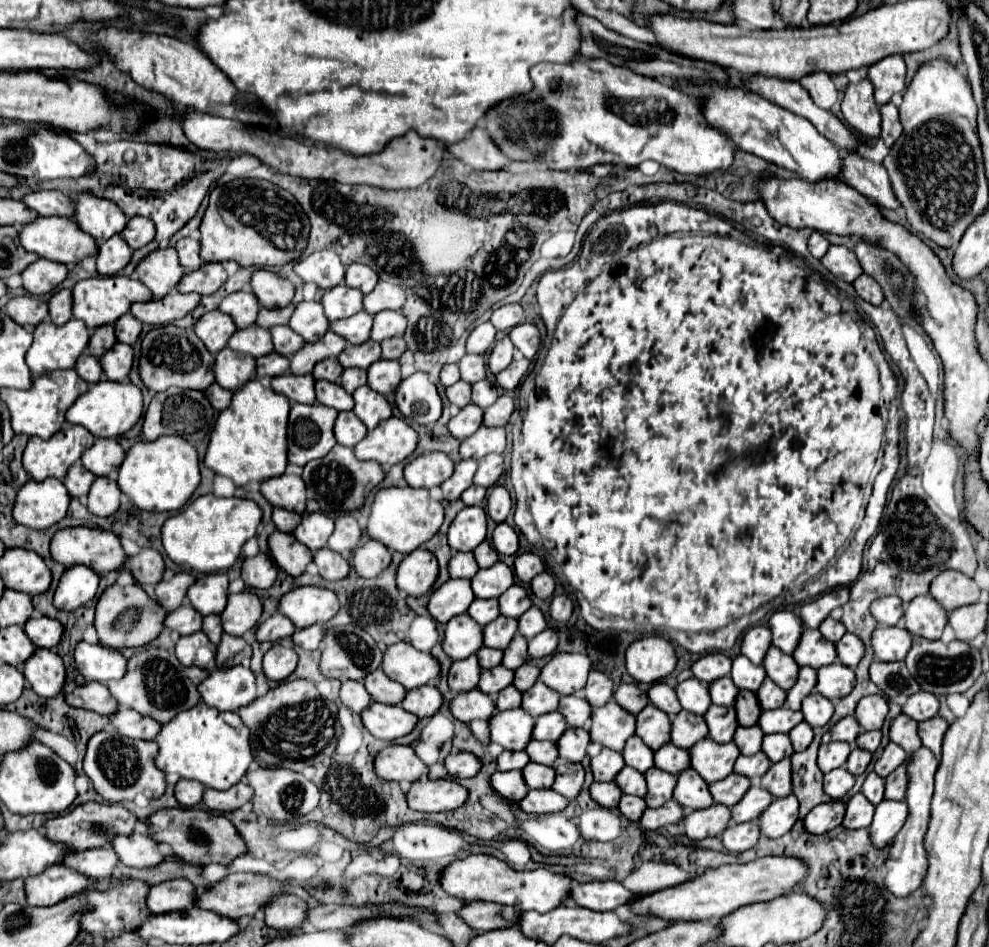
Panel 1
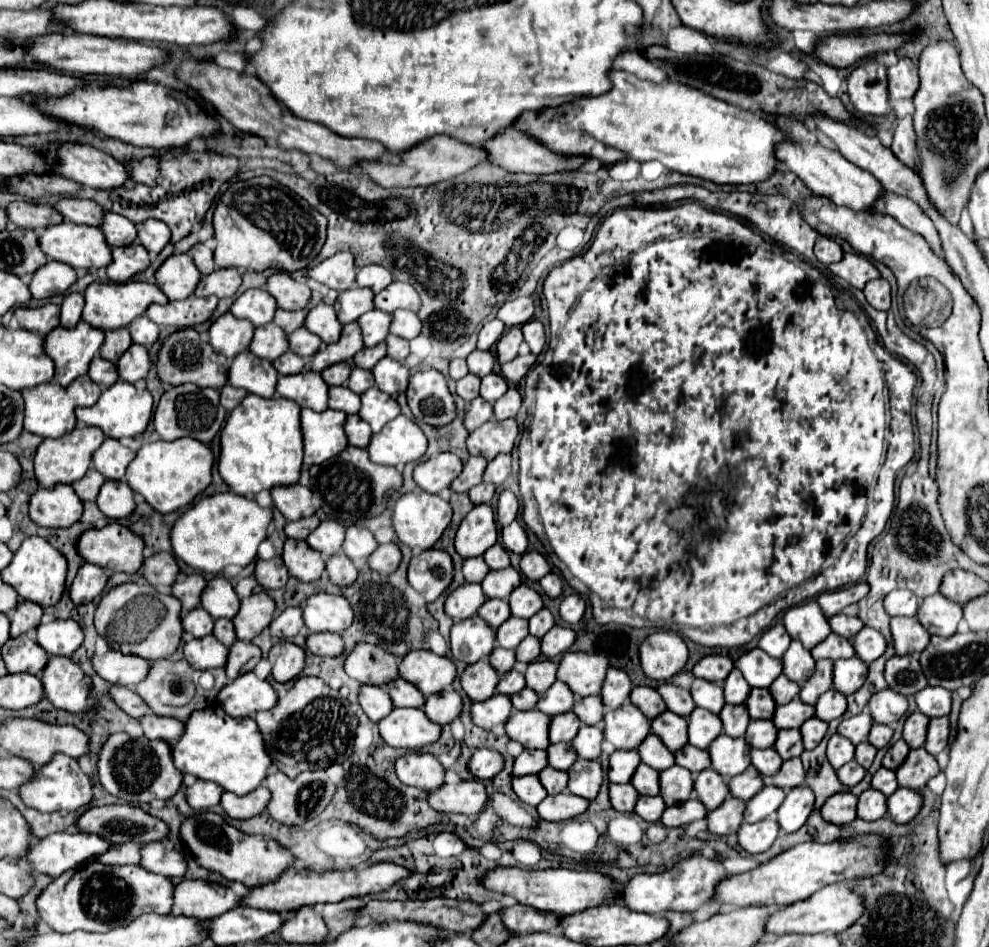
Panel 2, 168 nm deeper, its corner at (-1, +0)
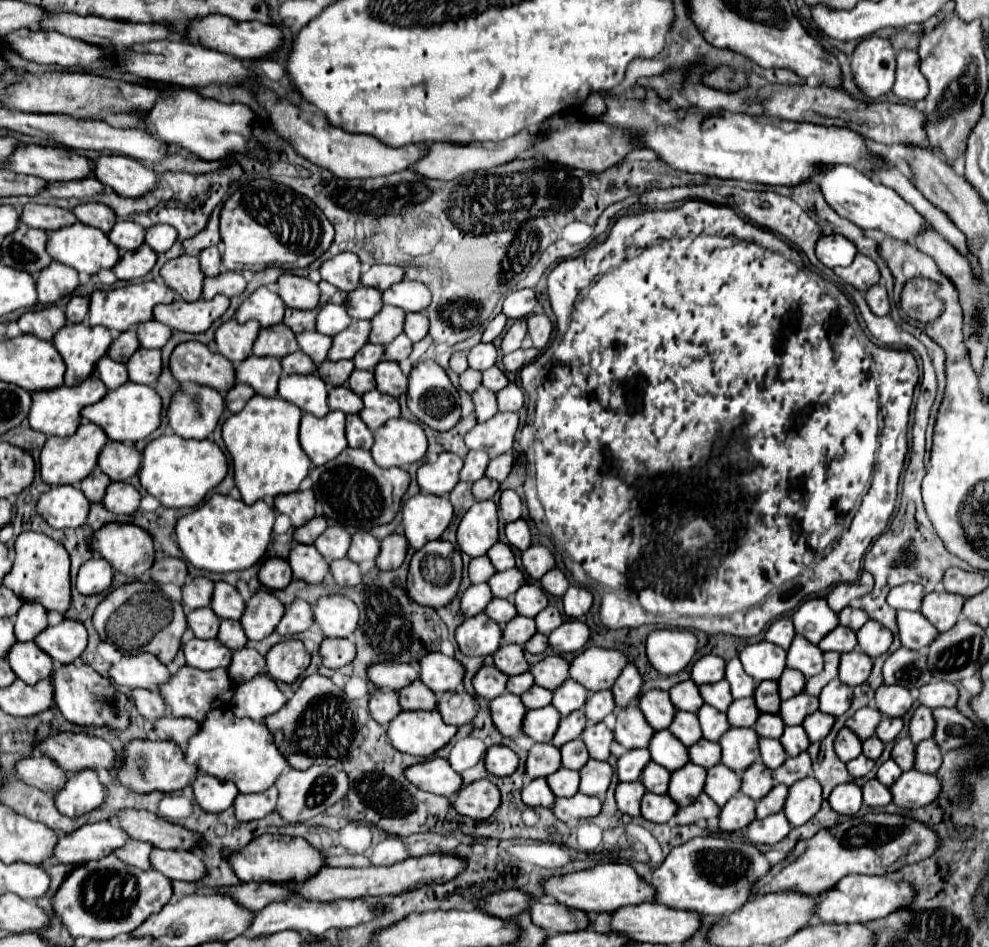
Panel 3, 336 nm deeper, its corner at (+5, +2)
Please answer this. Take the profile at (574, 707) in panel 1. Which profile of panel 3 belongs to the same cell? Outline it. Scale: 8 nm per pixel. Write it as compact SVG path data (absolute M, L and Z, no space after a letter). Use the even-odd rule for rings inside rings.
M610 690L590 694L584 704L584 712L586 712L588 720L592 720L592 722L602 722L614 710L616 710L616 702L614 702L614 696Z

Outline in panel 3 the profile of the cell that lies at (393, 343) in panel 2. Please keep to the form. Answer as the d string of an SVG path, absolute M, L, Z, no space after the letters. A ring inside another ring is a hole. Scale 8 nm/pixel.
M400 334L398 338L394 338L394 342L390 342L390 346L386 346L384 358L386 358L386 360L400 362L400 360L408 358L410 352L412 352L412 342L410 342L404 334Z

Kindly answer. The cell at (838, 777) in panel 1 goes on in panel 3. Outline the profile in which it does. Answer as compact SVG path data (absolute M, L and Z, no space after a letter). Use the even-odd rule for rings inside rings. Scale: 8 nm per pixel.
M860 754L858 758L854 758L852 762L848 762L846 766L848 766L848 770L850 770L850 774L854 776L854 778L862 778L862 776L866 776L872 768L874 768L874 760L870 760L870 758L866 758L864 754Z

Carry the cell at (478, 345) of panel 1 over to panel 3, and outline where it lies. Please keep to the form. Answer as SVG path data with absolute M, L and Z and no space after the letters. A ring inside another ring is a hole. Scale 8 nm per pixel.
M498 314L498 316L486 326L484 336L482 336L482 342L494 342L494 340L502 334L502 330L506 328L506 322L508 322L508 316L506 316L506 314Z

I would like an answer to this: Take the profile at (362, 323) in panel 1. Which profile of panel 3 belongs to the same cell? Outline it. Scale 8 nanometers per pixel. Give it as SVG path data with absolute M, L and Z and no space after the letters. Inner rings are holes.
M384 306L382 312L378 312L372 320L372 334L370 342L372 344L390 344L398 334L404 332L404 318L406 312L398 306Z

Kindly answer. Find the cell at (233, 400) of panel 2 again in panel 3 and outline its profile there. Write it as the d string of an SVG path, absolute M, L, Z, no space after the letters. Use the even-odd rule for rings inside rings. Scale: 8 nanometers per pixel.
M238 382L230 392L226 392L226 406L228 406L228 410L230 410L232 414L240 412L254 394L256 394L256 392L250 390L248 384L240 384L240 382Z

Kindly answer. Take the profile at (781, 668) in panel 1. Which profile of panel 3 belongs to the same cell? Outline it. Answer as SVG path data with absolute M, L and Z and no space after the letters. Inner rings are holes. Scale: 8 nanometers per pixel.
M796 634L790 650L788 650L788 668L796 668L800 670L806 678L818 674L824 666L824 658L822 658L822 650L808 642L806 638L802 638L802 634Z

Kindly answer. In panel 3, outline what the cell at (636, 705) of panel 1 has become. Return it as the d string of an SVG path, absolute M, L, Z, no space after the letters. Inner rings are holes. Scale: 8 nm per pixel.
M650 690L640 698L640 710L654 730L666 730L676 714L670 694L664 690Z

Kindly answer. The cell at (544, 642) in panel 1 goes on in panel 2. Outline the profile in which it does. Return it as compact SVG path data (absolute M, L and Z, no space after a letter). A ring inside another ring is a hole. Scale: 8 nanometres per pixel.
M554 626L554 628L550 628L548 634L544 634L544 638L540 638L540 650L548 658L556 658L574 644L574 638L576 638L576 634L570 628Z

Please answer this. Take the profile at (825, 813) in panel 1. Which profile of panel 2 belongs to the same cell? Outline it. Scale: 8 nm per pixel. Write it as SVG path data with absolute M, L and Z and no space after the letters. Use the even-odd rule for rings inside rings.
M838 792L836 796L832 796L822 808L822 818L830 824L848 824L856 818L856 796L850 792Z

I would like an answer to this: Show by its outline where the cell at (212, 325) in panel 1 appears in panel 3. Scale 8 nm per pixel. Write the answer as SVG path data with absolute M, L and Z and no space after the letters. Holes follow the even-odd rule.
M228 320L216 332L218 352L222 356L230 358L238 366L240 362L244 362L244 358L248 358L252 354L252 346L254 346L254 340L258 338L258 332L260 332L260 324L254 320L250 320L246 324Z

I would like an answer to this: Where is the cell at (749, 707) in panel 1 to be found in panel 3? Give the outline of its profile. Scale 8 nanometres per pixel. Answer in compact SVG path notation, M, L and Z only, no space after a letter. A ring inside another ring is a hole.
M764 680L758 684L756 692L756 706L760 712L772 712L778 714L780 710L780 694L778 694L778 682L776 680Z

